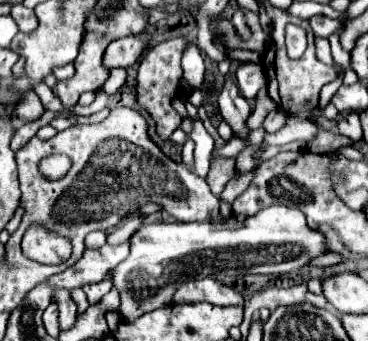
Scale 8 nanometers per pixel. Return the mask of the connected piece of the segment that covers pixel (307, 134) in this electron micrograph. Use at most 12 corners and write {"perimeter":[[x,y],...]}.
{"perimeter":[[288,116],[286,124],[266,134],[262,148],[254,152],[258,160],[264,148],[300,140],[310,142],[318,128],[312,120]]}

